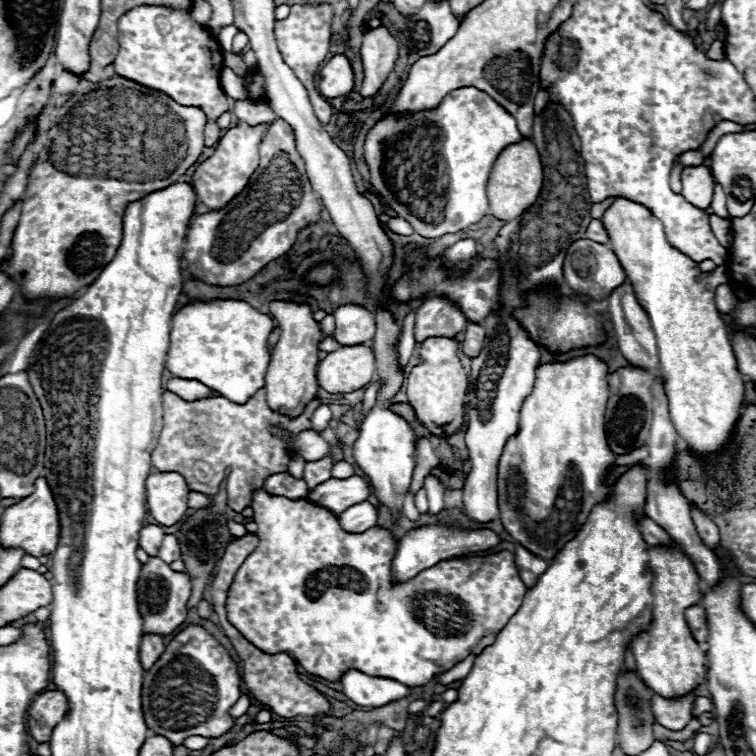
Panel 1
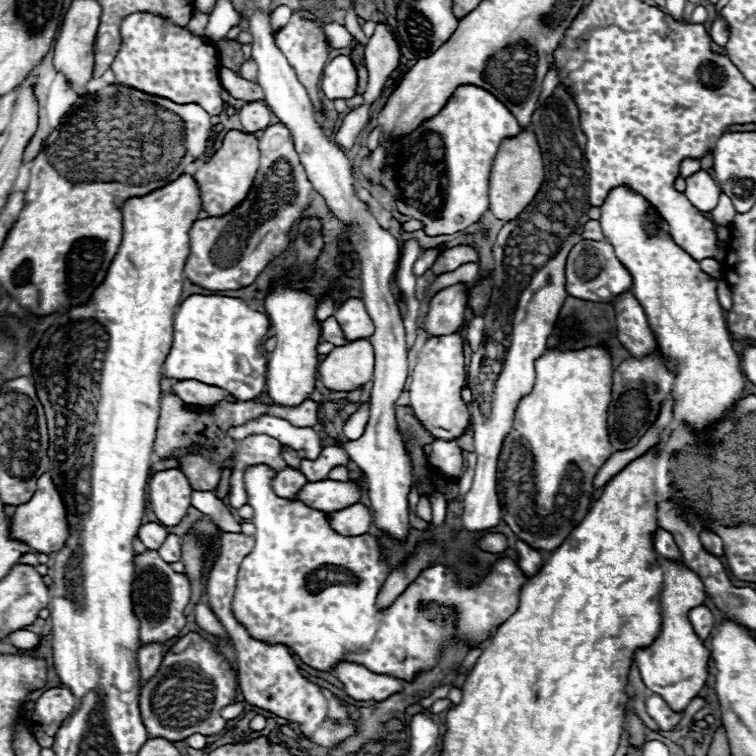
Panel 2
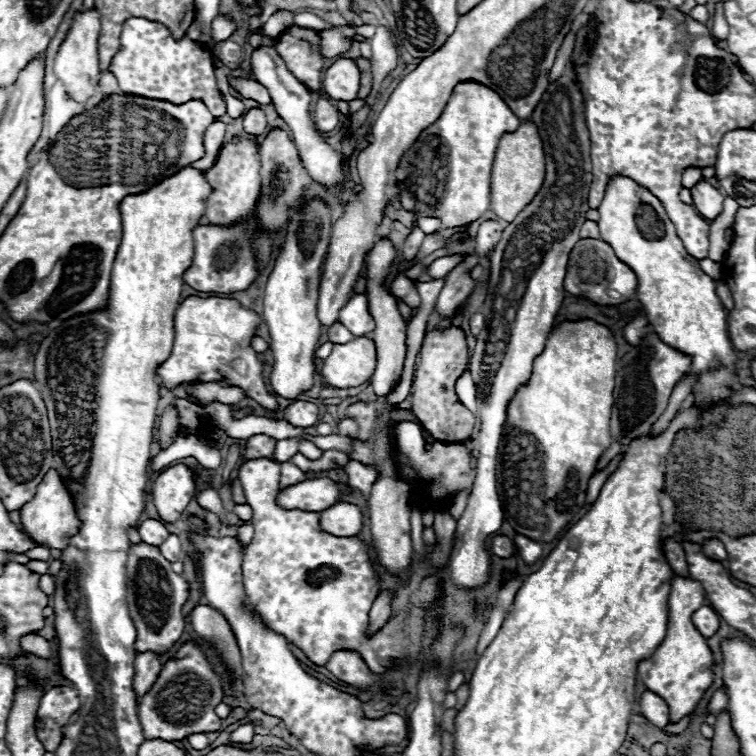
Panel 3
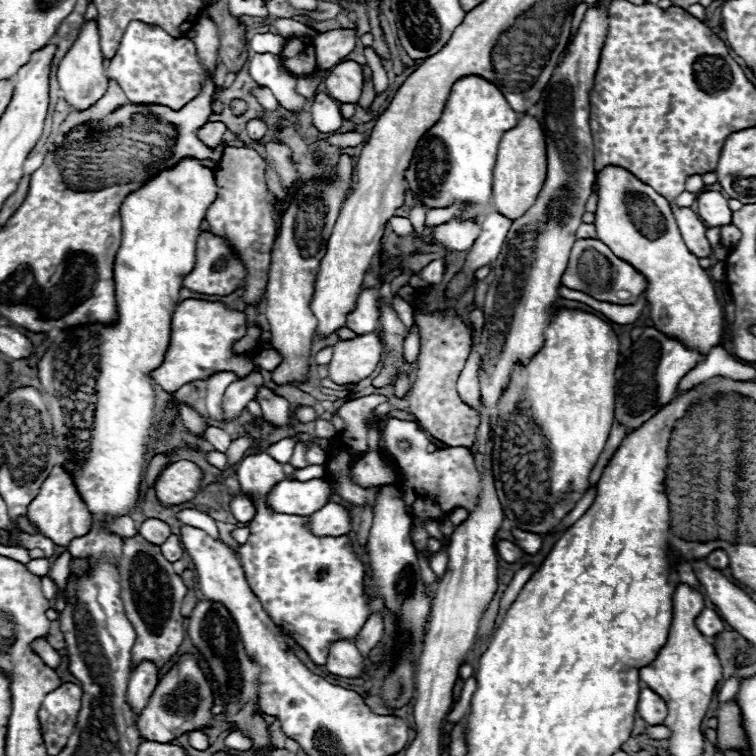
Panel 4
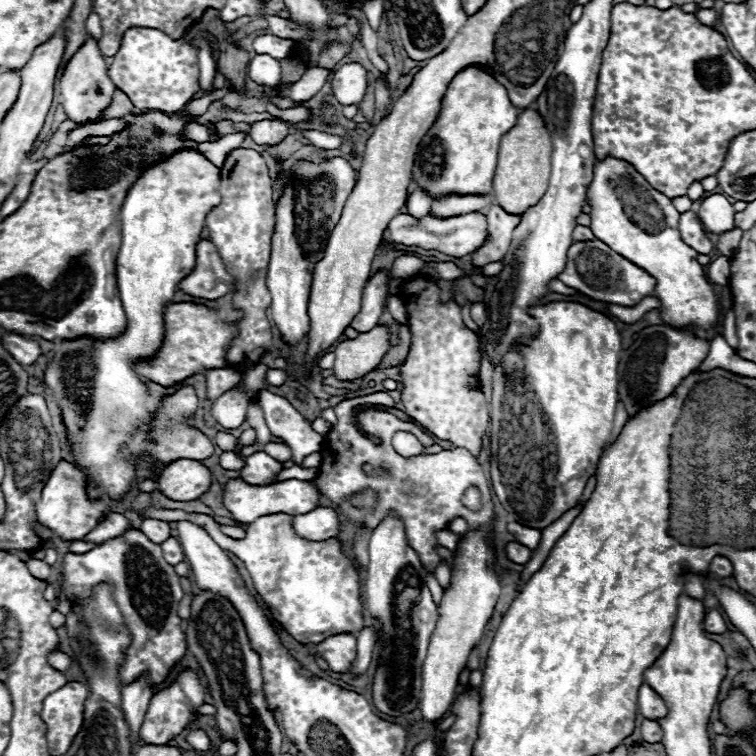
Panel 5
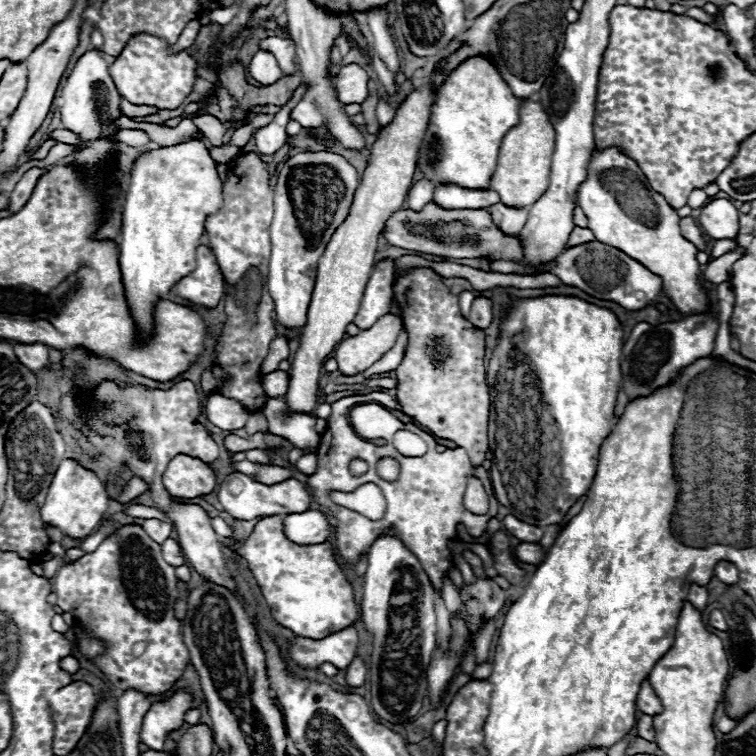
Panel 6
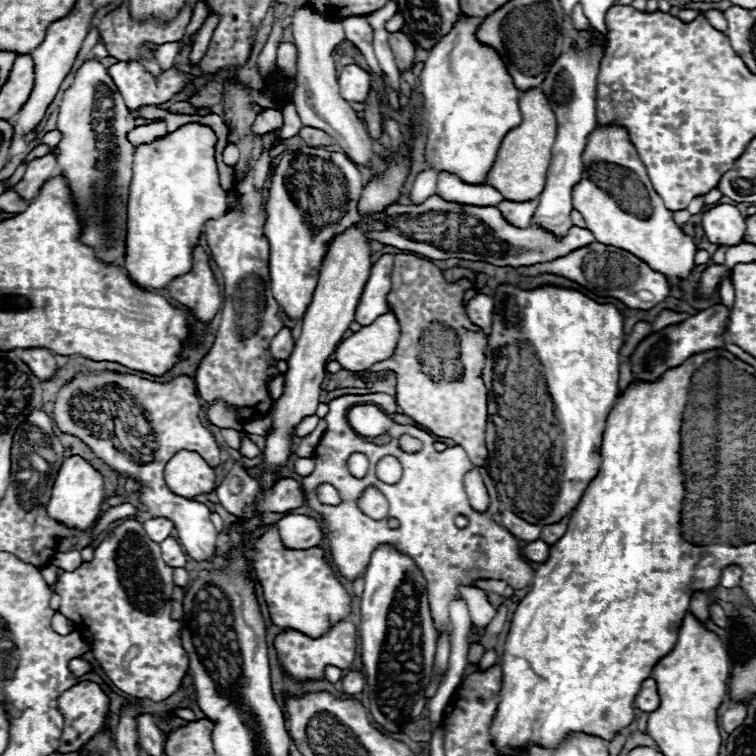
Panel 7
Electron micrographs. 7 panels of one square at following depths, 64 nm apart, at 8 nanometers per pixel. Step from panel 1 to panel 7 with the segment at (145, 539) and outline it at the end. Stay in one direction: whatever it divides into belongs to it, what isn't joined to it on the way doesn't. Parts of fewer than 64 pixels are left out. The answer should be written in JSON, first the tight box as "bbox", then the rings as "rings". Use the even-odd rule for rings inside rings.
{"bbox":[142,518,174,544],"rings":[[[150,518],[150,520],[144,520],[142,526],[144,526],[144,530],[148,532],[148,536],[150,536],[152,540],[156,540],[158,544],[160,544],[162,540],[166,540],[166,538],[170,536],[170,532],[174,530],[174,524],[172,524],[168,518]]]}

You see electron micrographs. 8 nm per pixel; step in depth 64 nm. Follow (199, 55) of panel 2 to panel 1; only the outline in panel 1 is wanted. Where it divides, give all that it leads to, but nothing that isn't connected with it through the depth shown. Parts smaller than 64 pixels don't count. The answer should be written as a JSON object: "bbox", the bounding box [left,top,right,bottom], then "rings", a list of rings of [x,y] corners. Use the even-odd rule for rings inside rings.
{"bbox":[114,6,228,148],"rings":[[[138,6],[128,10],[118,18],[118,56],[114,60],[116,74],[128,76],[130,80],[136,80],[148,88],[156,88],[172,96],[182,106],[196,106],[206,114],[206,128],[204,128],[204,146],[210,148],[222,138],[222,130],[216,124],[216,118],[226,112],[228,96],[224,94],[220,86],[220,72],[224,68],[224,52],[220,42],[212,36],[212,32],[192,20],[190,10],[172,10],[164,6]]]}

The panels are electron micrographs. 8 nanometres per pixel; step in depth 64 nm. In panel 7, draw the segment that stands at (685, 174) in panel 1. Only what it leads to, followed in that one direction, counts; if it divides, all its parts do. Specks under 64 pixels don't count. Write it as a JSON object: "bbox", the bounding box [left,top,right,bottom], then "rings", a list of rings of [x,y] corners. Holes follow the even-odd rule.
{"bbox":[702,204,744,244],"rings":[[[716,204],[702,212],[702,230],[712,244],[742,244],[744,238],[744,218],[740,210],[732,204]]]}

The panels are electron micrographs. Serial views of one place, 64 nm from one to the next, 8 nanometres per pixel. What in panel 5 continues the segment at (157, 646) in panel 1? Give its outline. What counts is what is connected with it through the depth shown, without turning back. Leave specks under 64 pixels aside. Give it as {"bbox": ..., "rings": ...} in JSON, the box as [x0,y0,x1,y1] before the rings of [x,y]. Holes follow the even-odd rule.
{"bbox":[122,676,154,742],"rings":[[[140,676],[132,684],[126,684],[122,688],[122,708],[126,714],[126,722],[132,730],[134,742],[138,740],[138,730],[140,730],[140,724],[148,710],[152,694],[154,694],[154,686],[150,684],[148,676]]]}

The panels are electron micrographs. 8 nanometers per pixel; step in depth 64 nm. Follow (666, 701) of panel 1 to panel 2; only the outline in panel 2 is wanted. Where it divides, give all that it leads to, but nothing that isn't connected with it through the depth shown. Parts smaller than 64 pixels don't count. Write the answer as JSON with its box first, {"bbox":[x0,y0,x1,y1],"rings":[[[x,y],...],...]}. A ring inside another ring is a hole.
{"bbox":[646,694,684,730],"rings":[[[652,694],[650,698],[646,698],[646,712],[650,714],[650,718],[662,728],[662,730],[674,730],[678,726],[678,722],[682,720],[684,712],[674,712],[660,696]]]}

